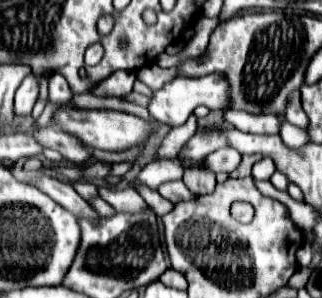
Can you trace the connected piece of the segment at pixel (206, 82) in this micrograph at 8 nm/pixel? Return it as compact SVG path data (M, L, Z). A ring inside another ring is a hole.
M207 74L201 78L185 78L185 76L177 76L171 82L163 84L163 88L155 90L153 96L149 98L147 110L151 114L153 120L169 124L169 126L181 126L185 124L185 120L193 114L193 110L197 106L207 106L209 110L227 110L227 80L223 80L223 76L219 74Z

